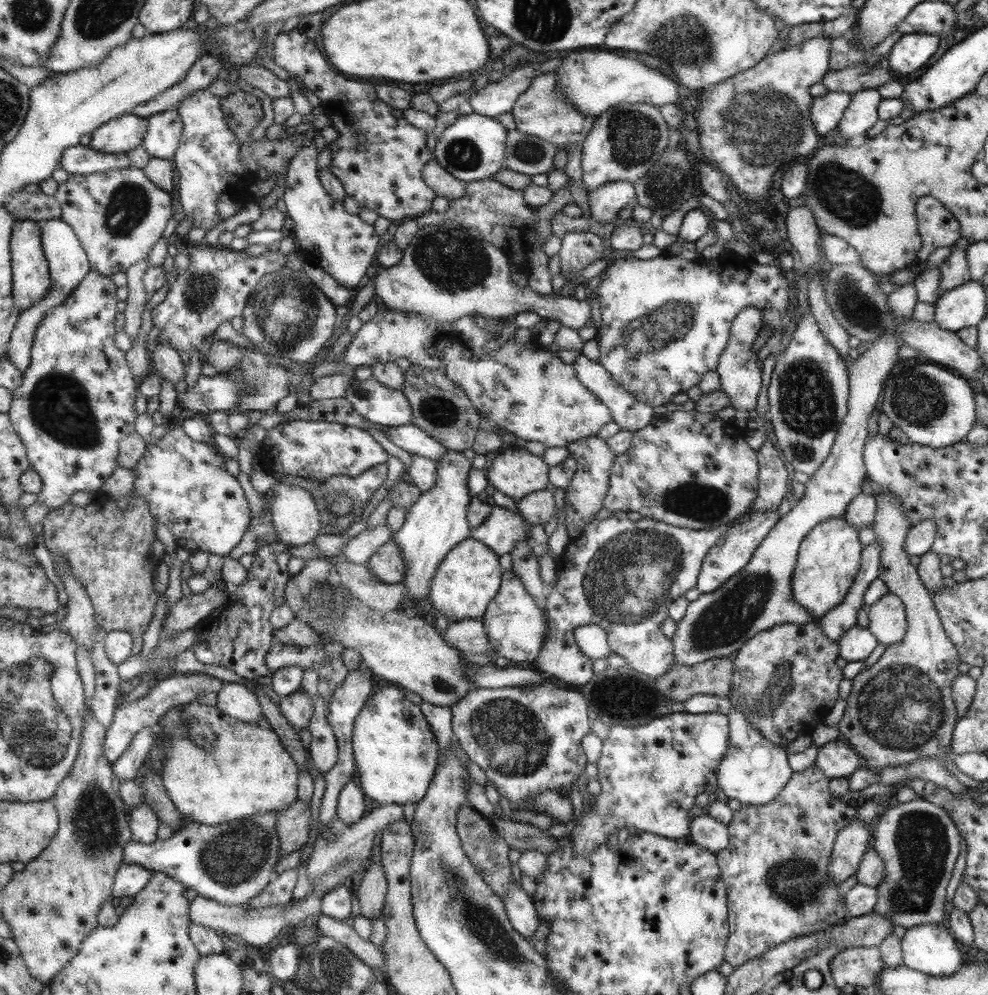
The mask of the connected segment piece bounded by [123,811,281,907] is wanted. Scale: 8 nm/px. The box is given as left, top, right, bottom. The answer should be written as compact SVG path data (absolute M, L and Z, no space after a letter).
M271 811L215 826L193 822L168 839L157 839L153 844L130 840L123 864L139 864L147 870L166 873L203 897L243 907L273 878L280 858L277 816L277 811Z

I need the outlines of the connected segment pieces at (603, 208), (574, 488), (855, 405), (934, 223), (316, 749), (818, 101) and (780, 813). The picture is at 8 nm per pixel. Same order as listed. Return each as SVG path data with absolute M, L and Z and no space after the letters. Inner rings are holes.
M625 180L603 184L602 187L588 192L591 218L601 224L619 218L617 213L634 199L634 193L634 186Z
M598 435L586 437L585 439L576 440L566 446L568 455L573 457L576 467L564 490L564 510L565 526L569 540L577 538L582 534L582 528L586 526L593 518L597 510L602 508L603 498L609 488L609 476L611 467L614 464L614 452L606 443L605 439L599 438ZM574 528L580 528L576 531Z
M911 283L899 285L887 294L888 308L896 316L888 332L875 342L860 350L860 355L848 364L849 398L847 412L838 426L838 436L831 447L830 455L822 466L804 483L804 493L795 506L779 518L770 528L766 538L758 544L750 562L731 576L718 591L700 594L697 600L688 602L685 615L675 624L670 638L674 646L674 663L691 667L710 659L727 657L732 652L738 653L743 644L759 632L778 627L781 624L803 625L814 620L807 609L795 602L792 590L794 568L796 567L798 548L806 535L825 520L842 516L851 499L863 492L863 480L866 467L862 456L868 438L868 418L879 394L883 390L883 380L889 374L897 359L898 336L896 324L911 317L915 306L915 288Z
M919 197L919 204L915 203L915 212L919 212L919 217L915 218L922 248L907 269L917 275L925 270L926 258L935 248L951 246L959 240L962 232L960 224L954 219L949 209L935 197Z
M321 695L312 698L314 711L307 724L307 732L311 736L309 743L309 755L313 766L320 772L326 773L335 764L337 745L333 732L327 725L326 704Z
M826 92L812 98L810 114L819 137L824 138L842 120L843 112L850 106L852 99L847 92Z
M812 764L809 768L805 768L801 772L793 772L790 776L789 782L777 798L771 800L770 803L763 805L741 805L738 810L735 810L732 815L731 822L726 826L729 840L726 849L715 854L717 856L718 868L721 870L722 880L727 887L727 908L729 909L729 927L730 934L726 942L725 959L727 964L733 968L745 964L748 960L757 958L763 952L773 948L775 945L785 943L786 940L795 938L801 932L810 931L811 926L815 922L833 922L837 918L842 918L846 914L844 910L844 901L839 899L837 895L837 884L831 884L828 874L830 872L830 860L834 846L834 840L838 836L838 832L849 826L849 823L855 818L856 808L841 803L829 791L828 778L817 765Z

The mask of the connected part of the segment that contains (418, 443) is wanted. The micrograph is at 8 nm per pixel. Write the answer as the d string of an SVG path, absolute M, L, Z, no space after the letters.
M410 422L396 427L381 428L381 434L410 455L419 455L431 460L440 459L446 449Z

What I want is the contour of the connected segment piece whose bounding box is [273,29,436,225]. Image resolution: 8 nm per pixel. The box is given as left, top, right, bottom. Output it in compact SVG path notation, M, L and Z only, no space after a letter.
M298 31L279 32L273 45L273 62L287 72L288 78L304 86L313 94L316 104L321 107L333 106L333 110L324 110L330 126L337 131L337 138L329 143L329 173L339 180L345 195L351 196L359 208L373 210L377 216L387 218L393 225L403 222L403 218L415 219L419 214L427 213L436 194L426 185L422 170L433 155L427 150L426 133L414 125L407 124L403 111L390 108L383 101L377 100L377 86L364 82L345 80L339 72L335 72L327 60L319 54L317 41L309 41Z

